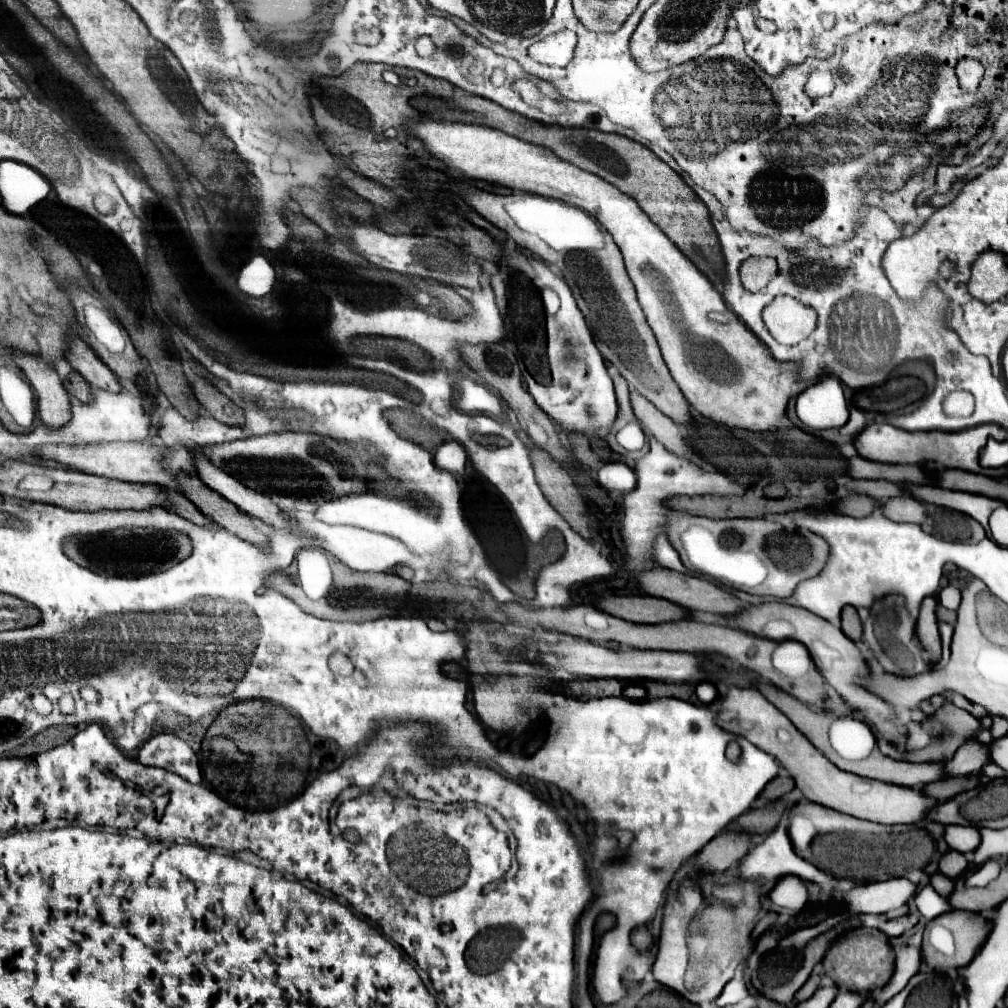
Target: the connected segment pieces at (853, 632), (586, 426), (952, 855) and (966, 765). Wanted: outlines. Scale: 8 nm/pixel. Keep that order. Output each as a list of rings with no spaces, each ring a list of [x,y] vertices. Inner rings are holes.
[[[844,606],[842,608],[842,632],[852,638],[852,642],[862,640],[862,624],[858,618],[858,612],[854,606]]]
[[[502,246],[502,256],[498,260],[498,270],[496,274],[492,274],[490,278],[490,286],[494,290],[496,296],[496,306],[500,310],[500,316],[504,320],[506,326],[506,340],[512,346],[512,352],[518,358],[518,366],[522,370],[522,378],[528,384],[528,392],[534,396],[536,404],[552,418],[556,420],[564,430],[578,430],[578,432],[600,432],[602,434],[610,430],[610,426],[614,424],[616,412],[618,412],[618,404],[616,404],[616,396],[614,396],[614,386],[612,380],[606,372],[604,366],[604,358],[598,352],[592,334],[584,322],[584,316],[580,312],[580,308],[576,306],[576,300],[568,288],[568,284],[554,274],[552,268],[548,268],[542,260],[524,256],[518,248],[508,248]],[[542,290],[552,290],[558,294],[560,298],[560,308],[556,314],[548,314],[542,302]]]
[[[948,850],[942,858],[940,858],[940,872],[948,878],[958,878],[968,866],[968,860],[964,858],[964,854],[956,852],[956,850]]]
[[[966,738],[956,750],[954,758],[946,762],[948,776],[970,776],[978,774],[984,764],[990,762],[990,748],[976,738]]]

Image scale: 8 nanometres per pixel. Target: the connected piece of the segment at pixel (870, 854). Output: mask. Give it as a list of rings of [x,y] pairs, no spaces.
[[[804,802],[796,806],[796,812],[804,812],[812,820],[804,814],[790,816],[788,836],[792,840],[794,850],[800,854],[808,850],[812,844],[812,854],[818,868],[830,872],[836,878],[854,878],[854,882],[866,884],[872,880],[890,880],[896,876],[906,876],[910,870],[924,868],[934,852],[932,836],[928,834],[928,830],[924,830],[918,824],[882,826],[882,824],[850,818],[848,814],[838,814],[836,810],[818,806],[814,802]]]

